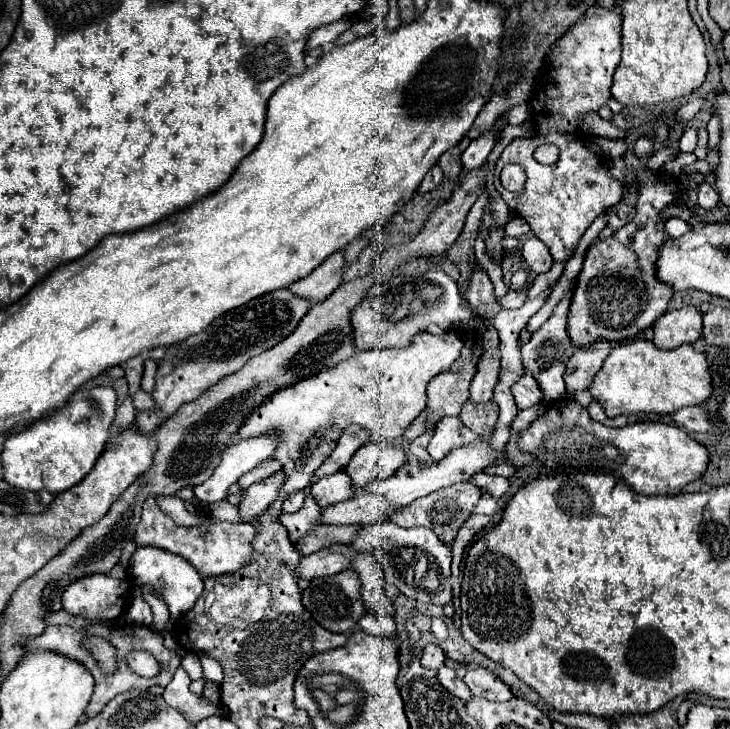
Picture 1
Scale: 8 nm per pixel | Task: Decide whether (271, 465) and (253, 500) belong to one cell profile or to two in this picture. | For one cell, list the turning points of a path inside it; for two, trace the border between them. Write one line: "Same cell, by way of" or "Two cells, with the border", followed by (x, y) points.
Two cells, with the border (244, 489), (257, 482), (266, 480), (269, 476), (273, 476), (274, 473), (280, 472), (282, 469)

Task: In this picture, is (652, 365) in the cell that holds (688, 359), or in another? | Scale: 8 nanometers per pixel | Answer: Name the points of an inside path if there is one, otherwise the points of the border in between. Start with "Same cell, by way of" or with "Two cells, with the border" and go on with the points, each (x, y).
Same cell, by way of (670, 358)

